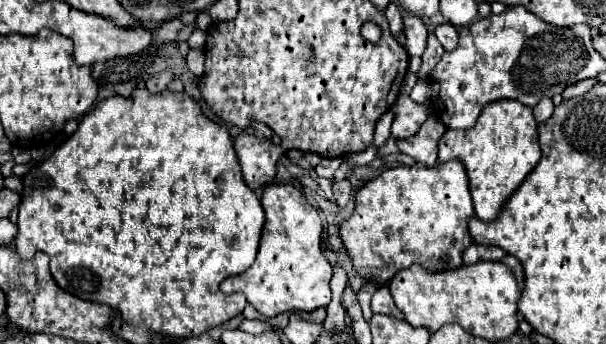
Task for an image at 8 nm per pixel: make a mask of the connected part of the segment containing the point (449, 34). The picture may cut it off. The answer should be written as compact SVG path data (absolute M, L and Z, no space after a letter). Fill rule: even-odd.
M447 22L435 28L435 36L439 38L439 42L443 44L445 50L455 50L459 46L459 32L457 32L457 28L453 28Z

